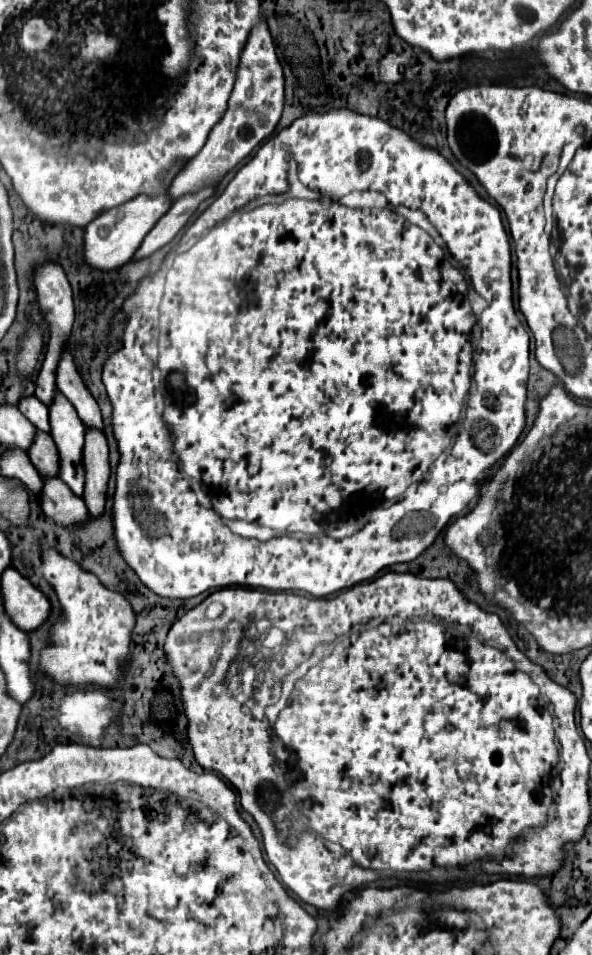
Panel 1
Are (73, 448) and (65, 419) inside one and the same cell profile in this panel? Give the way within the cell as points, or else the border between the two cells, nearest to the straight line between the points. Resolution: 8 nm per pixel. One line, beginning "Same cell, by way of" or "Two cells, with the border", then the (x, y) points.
Same cell, by way of (68, 434)

